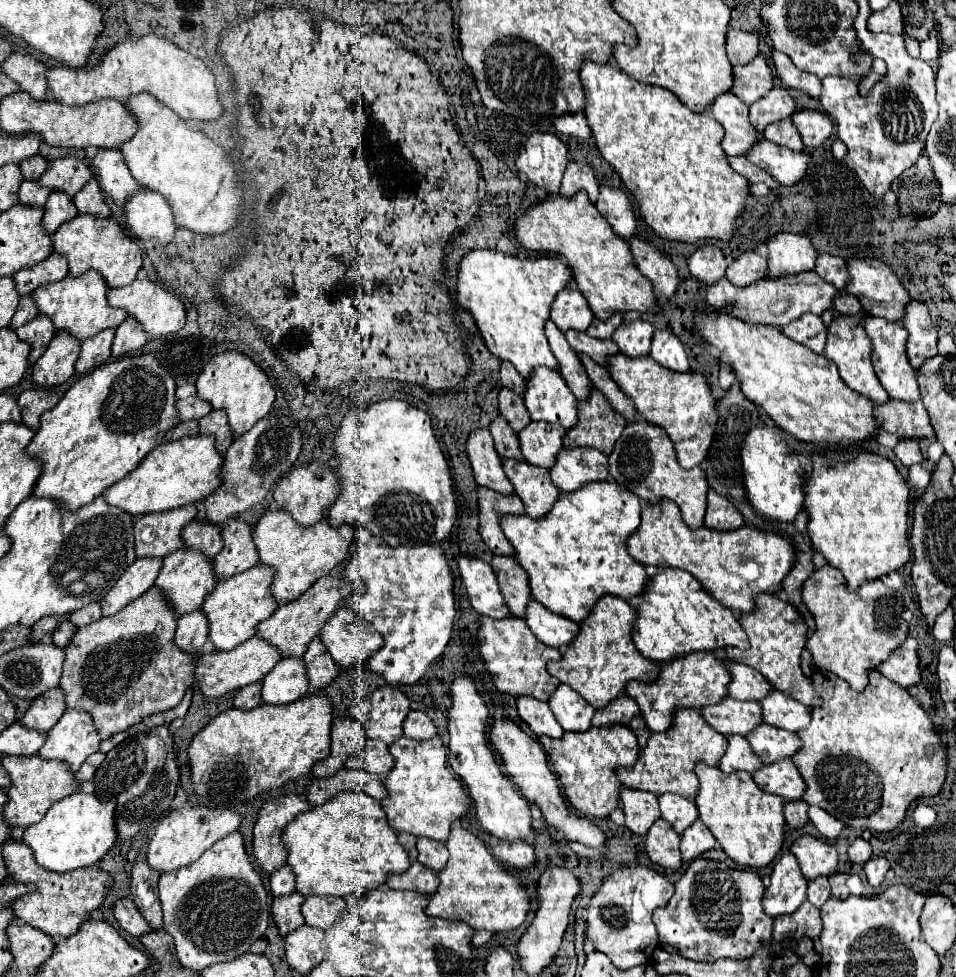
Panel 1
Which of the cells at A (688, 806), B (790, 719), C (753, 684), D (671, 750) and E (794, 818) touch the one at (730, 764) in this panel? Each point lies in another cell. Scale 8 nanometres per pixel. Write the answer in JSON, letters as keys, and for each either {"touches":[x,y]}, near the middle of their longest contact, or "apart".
{"A":"apart","B":"apart","C":"apart","D":{"touches":[725,751]},"E":"apart"}

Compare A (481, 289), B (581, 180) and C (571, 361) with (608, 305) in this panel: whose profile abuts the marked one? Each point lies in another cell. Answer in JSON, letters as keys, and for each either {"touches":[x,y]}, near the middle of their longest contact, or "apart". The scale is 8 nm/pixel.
{"A":{"touches":[560,258]},"B":{"touches":[576,193]},"C":"apart"}

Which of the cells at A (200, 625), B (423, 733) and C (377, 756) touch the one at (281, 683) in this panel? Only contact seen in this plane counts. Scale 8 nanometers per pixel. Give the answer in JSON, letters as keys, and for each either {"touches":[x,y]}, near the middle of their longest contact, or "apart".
{"A":"apart","B":"apart","C":"apart"}

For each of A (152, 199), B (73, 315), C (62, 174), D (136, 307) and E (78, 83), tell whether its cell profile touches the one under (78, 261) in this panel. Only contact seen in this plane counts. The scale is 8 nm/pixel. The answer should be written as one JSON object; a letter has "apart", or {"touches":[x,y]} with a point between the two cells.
{"A":{"touches":[132,234]},"B":{"touches":[91,270]},"C":"apart","D":{"touches":[122,286]},"E":"apart"}

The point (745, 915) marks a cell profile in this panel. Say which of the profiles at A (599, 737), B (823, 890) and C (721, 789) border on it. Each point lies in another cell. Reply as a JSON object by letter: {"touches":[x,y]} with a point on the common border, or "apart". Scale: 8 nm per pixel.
{"A":"apart","B":"apart","C":{"touches":[747,868]}}

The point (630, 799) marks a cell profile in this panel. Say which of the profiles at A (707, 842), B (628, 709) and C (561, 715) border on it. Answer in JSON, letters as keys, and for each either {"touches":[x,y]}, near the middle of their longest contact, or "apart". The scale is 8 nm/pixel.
{"A":"apart","B":"apart","C":"apart"}

